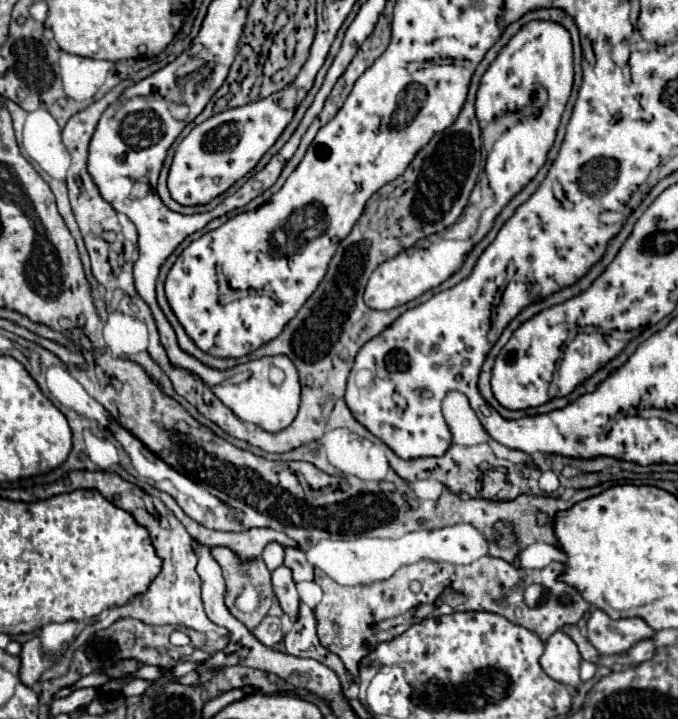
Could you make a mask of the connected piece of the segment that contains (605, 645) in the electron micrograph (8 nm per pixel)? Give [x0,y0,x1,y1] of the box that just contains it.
[587,610,655,656]

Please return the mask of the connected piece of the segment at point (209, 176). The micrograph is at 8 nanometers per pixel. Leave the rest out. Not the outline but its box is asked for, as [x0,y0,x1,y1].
[169,94,293,206]

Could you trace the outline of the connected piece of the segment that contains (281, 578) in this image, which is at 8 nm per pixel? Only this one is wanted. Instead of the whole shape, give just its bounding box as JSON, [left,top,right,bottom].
[271,566,299,620]

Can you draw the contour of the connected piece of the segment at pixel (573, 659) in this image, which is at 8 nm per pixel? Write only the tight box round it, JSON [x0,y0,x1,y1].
[541,630,581,688]

